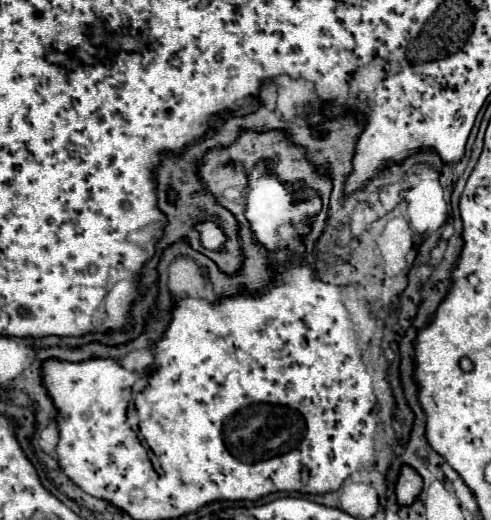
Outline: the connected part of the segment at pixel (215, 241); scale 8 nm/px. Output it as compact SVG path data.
M214 222L198 224L198 230L200 230L200 238L202 238L202 246L204 248L218 250L224 244L224 240L226 240L226 236L222 234L222 230Z

